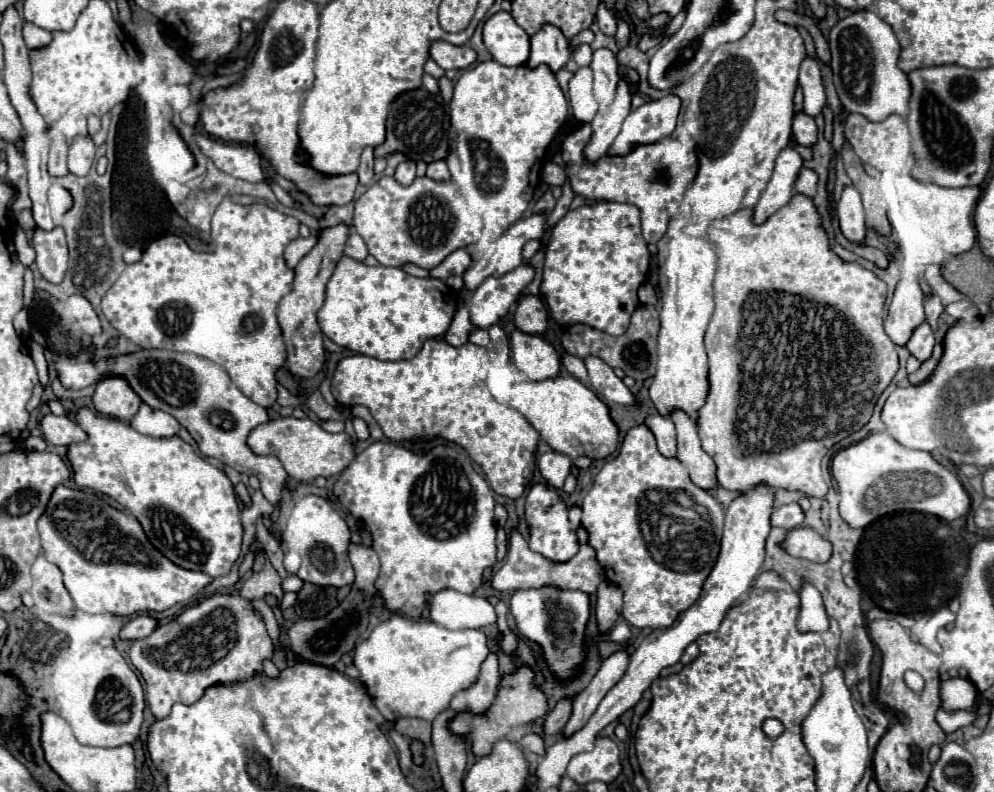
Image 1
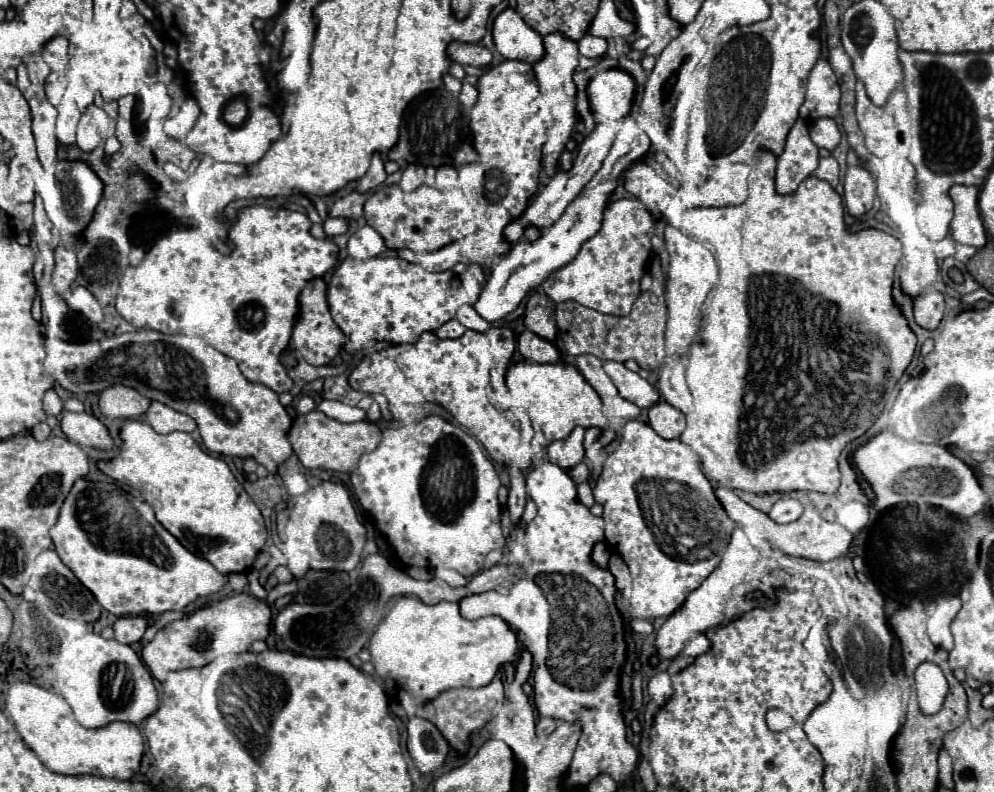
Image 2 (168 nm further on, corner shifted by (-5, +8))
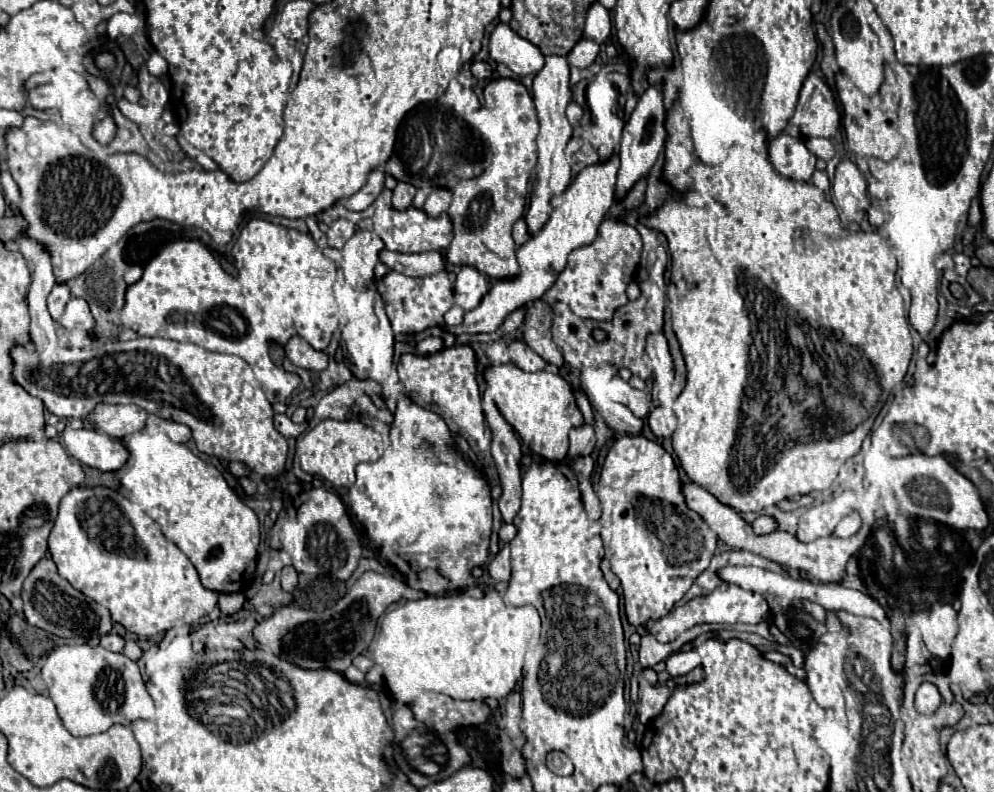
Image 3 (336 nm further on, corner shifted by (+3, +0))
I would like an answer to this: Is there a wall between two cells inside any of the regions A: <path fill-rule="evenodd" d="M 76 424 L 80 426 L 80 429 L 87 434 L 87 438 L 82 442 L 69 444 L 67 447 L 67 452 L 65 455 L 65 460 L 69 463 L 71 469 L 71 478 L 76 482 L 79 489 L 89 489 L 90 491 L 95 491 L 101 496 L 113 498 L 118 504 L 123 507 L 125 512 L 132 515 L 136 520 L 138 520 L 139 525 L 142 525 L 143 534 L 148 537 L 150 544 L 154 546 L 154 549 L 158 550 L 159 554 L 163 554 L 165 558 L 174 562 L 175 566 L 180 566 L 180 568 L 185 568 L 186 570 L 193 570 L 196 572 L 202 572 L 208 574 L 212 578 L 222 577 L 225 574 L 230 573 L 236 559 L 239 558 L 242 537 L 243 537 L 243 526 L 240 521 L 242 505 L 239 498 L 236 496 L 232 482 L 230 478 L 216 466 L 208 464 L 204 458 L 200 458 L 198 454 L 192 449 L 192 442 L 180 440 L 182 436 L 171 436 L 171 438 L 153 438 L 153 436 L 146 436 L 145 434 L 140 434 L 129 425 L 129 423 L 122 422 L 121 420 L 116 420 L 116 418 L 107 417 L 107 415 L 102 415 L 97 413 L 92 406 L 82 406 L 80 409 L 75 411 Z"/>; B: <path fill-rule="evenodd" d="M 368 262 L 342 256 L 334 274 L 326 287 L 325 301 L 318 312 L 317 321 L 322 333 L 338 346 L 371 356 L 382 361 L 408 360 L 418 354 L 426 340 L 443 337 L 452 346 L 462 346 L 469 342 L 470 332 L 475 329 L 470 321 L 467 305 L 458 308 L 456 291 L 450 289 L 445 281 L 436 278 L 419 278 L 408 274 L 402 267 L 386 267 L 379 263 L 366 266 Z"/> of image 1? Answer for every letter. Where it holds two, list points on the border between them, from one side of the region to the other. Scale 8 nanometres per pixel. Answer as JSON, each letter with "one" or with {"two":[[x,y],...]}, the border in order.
{"A":"one","B":{"two":[[458,308],[454,312],[443,336]]}}

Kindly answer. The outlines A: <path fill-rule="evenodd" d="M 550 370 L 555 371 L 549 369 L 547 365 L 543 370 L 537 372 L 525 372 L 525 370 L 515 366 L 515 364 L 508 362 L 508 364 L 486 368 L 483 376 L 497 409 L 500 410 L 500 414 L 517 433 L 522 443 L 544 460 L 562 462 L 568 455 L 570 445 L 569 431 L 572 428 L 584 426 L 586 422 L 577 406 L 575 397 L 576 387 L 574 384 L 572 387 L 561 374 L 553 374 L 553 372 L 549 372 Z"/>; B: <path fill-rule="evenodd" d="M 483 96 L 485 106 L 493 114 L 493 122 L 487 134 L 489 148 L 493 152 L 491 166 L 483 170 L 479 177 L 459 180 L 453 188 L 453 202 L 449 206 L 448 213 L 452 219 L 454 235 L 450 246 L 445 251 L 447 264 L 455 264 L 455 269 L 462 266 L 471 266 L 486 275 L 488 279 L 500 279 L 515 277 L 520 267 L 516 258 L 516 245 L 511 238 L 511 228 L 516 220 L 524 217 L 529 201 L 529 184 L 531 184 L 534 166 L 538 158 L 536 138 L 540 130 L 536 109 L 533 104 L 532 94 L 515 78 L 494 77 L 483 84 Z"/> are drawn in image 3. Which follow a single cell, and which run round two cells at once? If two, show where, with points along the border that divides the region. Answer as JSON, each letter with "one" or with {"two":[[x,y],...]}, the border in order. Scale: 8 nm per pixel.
{"A":"one","B":"one"}

